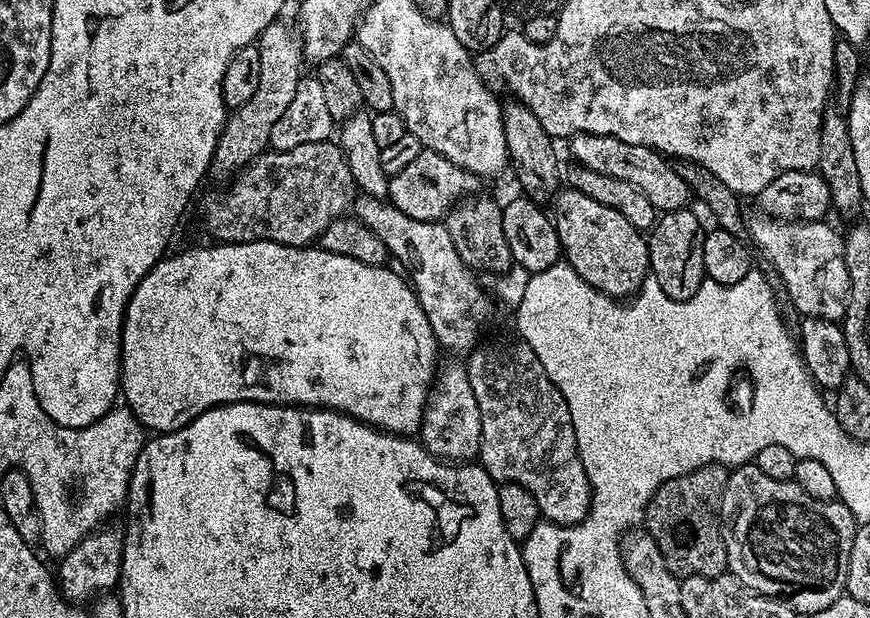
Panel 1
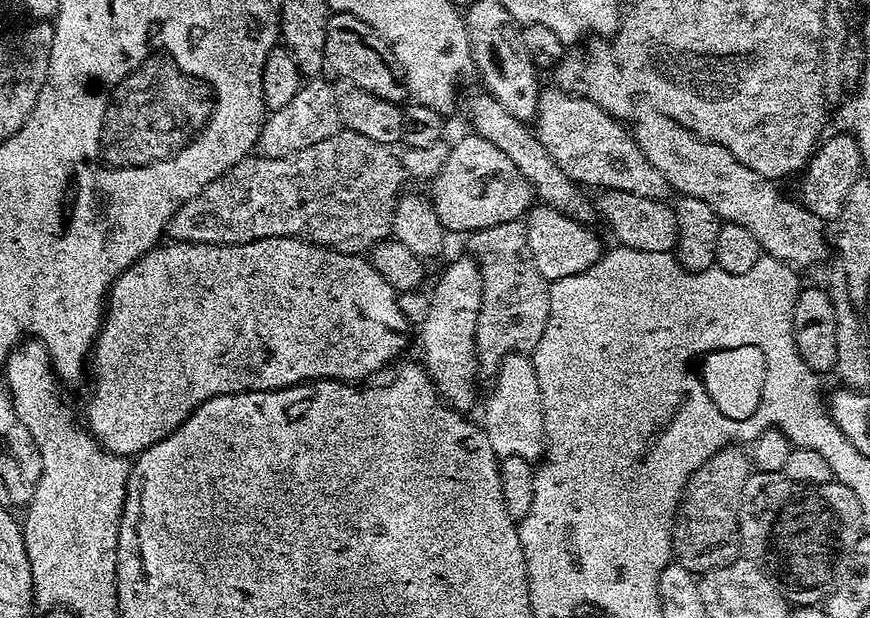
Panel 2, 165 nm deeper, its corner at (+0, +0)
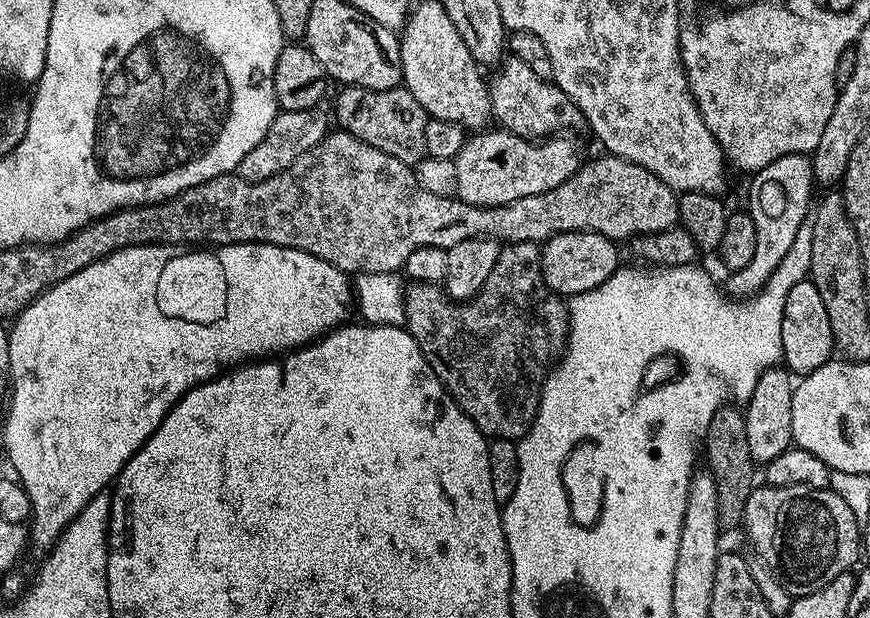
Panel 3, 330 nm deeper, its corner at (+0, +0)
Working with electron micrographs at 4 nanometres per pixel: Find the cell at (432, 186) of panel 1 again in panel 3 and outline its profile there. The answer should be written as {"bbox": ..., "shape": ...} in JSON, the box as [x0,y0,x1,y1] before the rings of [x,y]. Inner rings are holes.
{"bbox":[456,130,582,208],"shape":[[[480,130],[469,135],[464,141],[462,150],[456,155],[458,170],[458,186],[456,196],[479,208],[493,208],[510,202],[518,202],[518,198],[530,198],[530,194],[546,194],[546,190],[554,190],[554,186],[562,186],[566,178],[573,176],[582,163],[580,144],[571,140],[571,135],[556,134],[551,138],[536,139],[527,136],[515,136],[512,132]]]}

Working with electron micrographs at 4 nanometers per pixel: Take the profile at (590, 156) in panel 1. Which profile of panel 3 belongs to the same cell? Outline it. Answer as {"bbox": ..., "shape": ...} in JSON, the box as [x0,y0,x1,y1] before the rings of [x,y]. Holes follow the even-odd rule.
{"bbox":[490,55,585,138],"shape":[[[509,55],[499,65],[498,71],[500,77],[490,84],[490,102],[495,123],[500,123],[497,125],[503,131],[512,132],[515,136],[548,138],[553,134],[567,133],[572,130],[568,128],[585,123],[576,103],[555,82],[538,78],[538,74],[534,74],[530,66],[518,62],[518,58]]]}

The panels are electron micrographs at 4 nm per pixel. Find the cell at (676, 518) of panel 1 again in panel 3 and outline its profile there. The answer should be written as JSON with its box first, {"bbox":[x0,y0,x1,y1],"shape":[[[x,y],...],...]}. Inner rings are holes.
{"bbox":[702,406,754,525],"shape":[[[725,406],[718,409],[710,422],[707,432],[702,437],[702,448],[708,451],[707,471],[716,479],[718,502],[720,503],[720,523],[739,525],[741,523],[744,507],[750,498],[754,481],[752,481],[752,468],[754,461],[750,454],[750,445],[746,438],[746,422],[743,411],[736,406]]]}

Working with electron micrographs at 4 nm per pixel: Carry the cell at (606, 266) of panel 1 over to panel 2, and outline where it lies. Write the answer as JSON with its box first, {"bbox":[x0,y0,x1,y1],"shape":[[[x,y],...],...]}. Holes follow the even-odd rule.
{"bbox":[468,95,581,214],"shape":[[[479,95],[472,96],[468,100],[468,120],[472,123],[471,131],[502,152],[506,159],[515,166],[523,180],[532,188],[535,199],[541,205],[556,208],[557,211],[565,214],[571,213],[571,208],[580,200],[581,189],[573,184],[569,176],[562,174],[562,170],[558,170],[558,166],[554,166],[552,159],[542,150],[535,135],[525,123],[506,114],[506,110],[502,110],[492,96]]]}

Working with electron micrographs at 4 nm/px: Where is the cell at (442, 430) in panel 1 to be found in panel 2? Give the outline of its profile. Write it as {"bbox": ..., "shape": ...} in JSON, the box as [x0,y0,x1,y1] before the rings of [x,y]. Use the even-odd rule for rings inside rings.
{"bbox":[420,254,483,414],"shape":[[[461,254],[457,260],[450,261],[433,282],[424,317],[420,320],[420,352],[424,355],[422,367],[436,396],[460,414],[467,413],[476,396],[472,386],[478,369],[474,339],[483,292],[482,274],[476,261],[467,254]]]}

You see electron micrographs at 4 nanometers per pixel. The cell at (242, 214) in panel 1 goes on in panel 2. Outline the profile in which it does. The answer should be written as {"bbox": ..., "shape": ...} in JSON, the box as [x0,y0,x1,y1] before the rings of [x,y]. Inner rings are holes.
{"bbox":[166,130,402,254],"shape":[[[347,130],[333,131],[332,135],[322,138],[322,142],[314,142],[314,146],[306,146],[306,150],[298,150],[294,154],[286,154],[286,158],[266,158],[259,154],[249,154],[243,160],[239,160],[234,166],[230,166],[230,170],[226,170],[218,178],[214,178],[214,182],[210,182],[198,194],[194,194],[194,198],[190,198],[182,205],[175,214],[170,218],[166,227],[166,236],[169,241],[179,242],[181,244],[249,244],[255,240],[265,240],[266,238],[294,238],[295,240],[303,240],[305,244],[314,244],[317,248],[331,248],[334,252],[346,252],[349,254],[360,254],[369,249],[373,244],[380,243],[390,232],[390,202],[397,199],[398,193],[401,191],[400,180],[402,181],[402,169],[395,155],[391,156],[391,151],[385,150],[381,145],[370,142],[370,138],[362,138],[362,134],[354,134]]]}

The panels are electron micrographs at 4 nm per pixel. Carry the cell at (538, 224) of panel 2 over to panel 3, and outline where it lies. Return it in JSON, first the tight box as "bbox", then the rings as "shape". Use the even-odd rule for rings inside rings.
{"bbox":[540,232,622,298],"shape":[[[567,232],[558,234],[545,240],[540,249],[540,269],[544,275],[546,286],[551,292],[556,293],[561,298],[571,298],[582,294],[586,290],[600,288],[602,282],[606,282],[621,267],[622,261],[616,253],[617,241],[607,240],[602,234],[597,232]]]}

